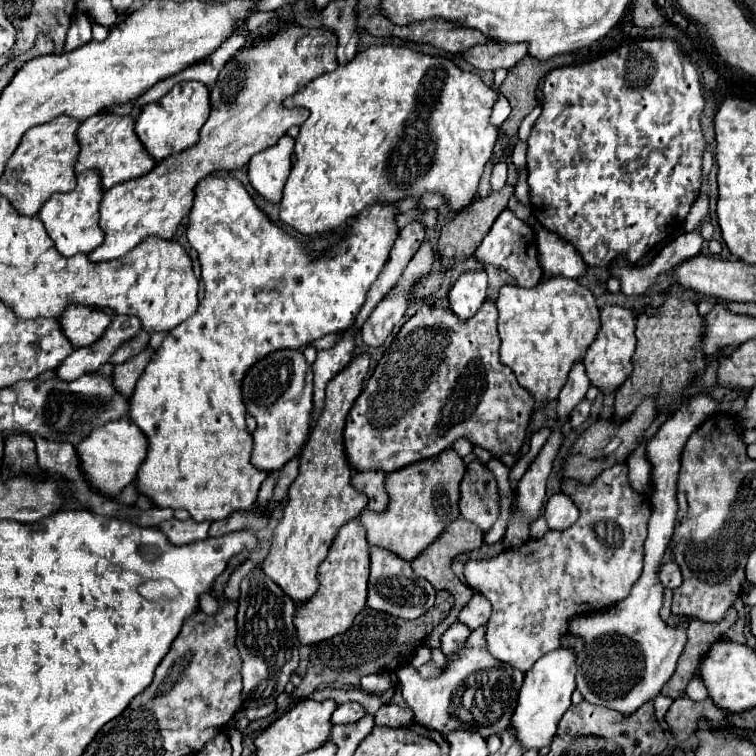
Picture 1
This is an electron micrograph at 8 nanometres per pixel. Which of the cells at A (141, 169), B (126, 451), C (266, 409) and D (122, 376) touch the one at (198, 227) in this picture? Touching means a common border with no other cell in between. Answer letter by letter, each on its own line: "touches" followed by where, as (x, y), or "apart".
A: apart
B: touches (147, 443)
C: touches (253, 364)
D: touches (142, 374)

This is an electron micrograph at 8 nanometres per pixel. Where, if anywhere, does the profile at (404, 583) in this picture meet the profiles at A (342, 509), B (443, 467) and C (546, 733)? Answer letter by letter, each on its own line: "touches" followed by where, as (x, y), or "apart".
A: apart
B: touches (392, 552)
C: apart

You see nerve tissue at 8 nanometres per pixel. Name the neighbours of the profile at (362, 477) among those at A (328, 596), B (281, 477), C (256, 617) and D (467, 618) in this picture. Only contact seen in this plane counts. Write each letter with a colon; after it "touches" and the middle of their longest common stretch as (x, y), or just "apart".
A: apart
B: apart
C: apart
D: apart

